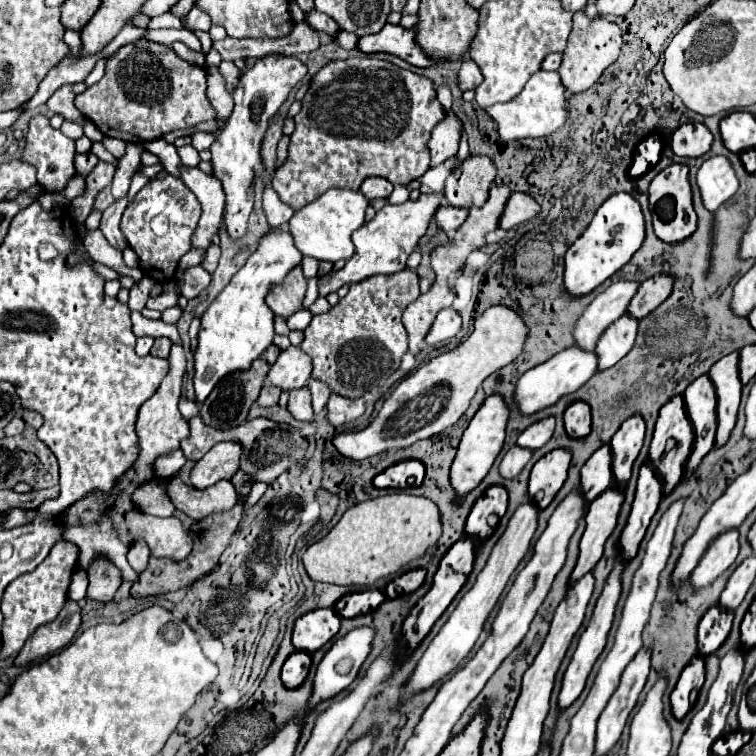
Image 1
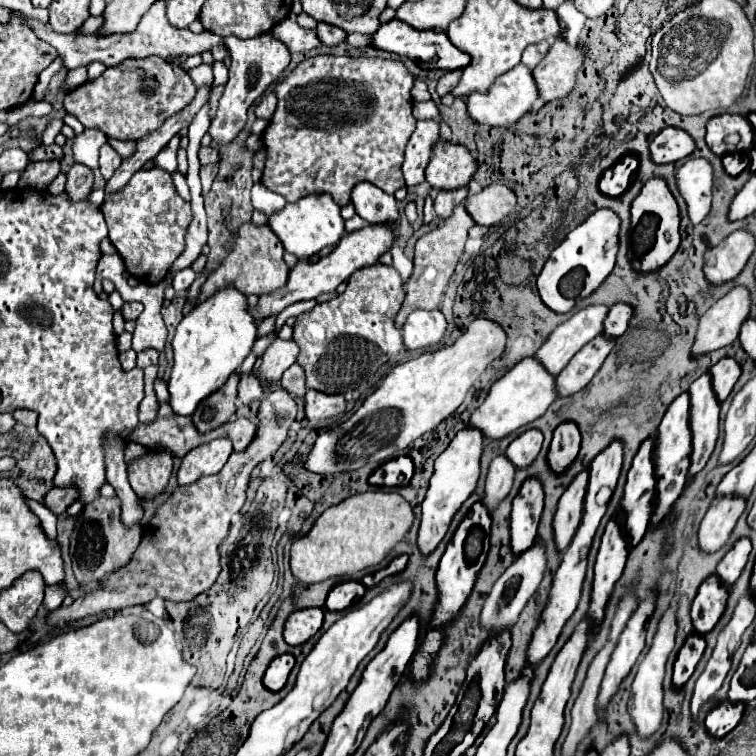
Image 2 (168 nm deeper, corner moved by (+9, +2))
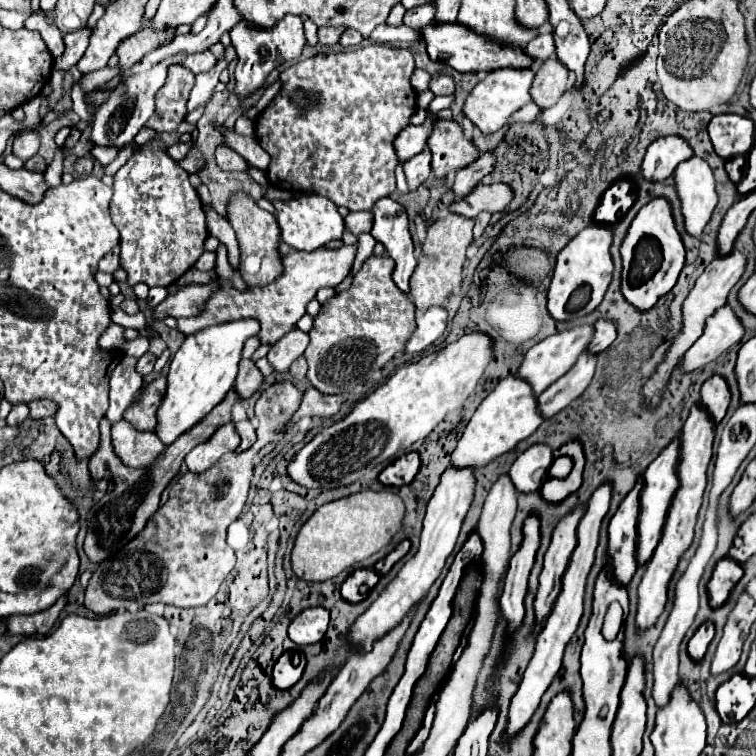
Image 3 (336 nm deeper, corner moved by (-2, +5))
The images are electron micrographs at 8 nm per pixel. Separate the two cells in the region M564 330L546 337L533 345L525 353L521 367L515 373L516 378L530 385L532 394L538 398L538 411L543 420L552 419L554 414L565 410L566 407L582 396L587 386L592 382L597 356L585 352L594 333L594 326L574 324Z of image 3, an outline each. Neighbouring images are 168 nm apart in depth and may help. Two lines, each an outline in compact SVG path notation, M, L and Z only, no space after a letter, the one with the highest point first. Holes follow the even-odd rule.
M588 324L574 325L575 327L573 327L573 329L571 329L571 325L564 330L560 330L560 332L537 342L537 345L533 345L529 351L525 353L521 367L517 369L515 375L516 378L523 380L530 385L532 394L536 398L543 394L543 391L547 390L552 383L557 381L557 379L566 375L567 371L570 371L571 367L575 366L577 358L585 352L585 347L588 347L594 333L594 326Z
M583 352L577 358L574 367L566 375L552 383L543 394L538 396L538 411L543 420L552 419L554 414L565 410L566 407L582 396L587 386L592 382L597 356Z

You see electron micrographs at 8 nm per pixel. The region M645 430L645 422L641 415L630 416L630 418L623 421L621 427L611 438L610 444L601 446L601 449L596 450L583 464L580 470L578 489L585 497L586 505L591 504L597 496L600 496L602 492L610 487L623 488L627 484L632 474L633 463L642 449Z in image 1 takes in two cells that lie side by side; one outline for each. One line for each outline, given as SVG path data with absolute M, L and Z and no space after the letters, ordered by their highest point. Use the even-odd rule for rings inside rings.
M635 414L623 421L621 427L611 438L610 471L612 471L612 487L623 488L631 474L633 463L642 449L645 437L645 422L641 415Z
M604 445L583 464L578 489L585 497L586 505L591 504L597 496L612 487L613 474L610 471L610 460L610 447Z

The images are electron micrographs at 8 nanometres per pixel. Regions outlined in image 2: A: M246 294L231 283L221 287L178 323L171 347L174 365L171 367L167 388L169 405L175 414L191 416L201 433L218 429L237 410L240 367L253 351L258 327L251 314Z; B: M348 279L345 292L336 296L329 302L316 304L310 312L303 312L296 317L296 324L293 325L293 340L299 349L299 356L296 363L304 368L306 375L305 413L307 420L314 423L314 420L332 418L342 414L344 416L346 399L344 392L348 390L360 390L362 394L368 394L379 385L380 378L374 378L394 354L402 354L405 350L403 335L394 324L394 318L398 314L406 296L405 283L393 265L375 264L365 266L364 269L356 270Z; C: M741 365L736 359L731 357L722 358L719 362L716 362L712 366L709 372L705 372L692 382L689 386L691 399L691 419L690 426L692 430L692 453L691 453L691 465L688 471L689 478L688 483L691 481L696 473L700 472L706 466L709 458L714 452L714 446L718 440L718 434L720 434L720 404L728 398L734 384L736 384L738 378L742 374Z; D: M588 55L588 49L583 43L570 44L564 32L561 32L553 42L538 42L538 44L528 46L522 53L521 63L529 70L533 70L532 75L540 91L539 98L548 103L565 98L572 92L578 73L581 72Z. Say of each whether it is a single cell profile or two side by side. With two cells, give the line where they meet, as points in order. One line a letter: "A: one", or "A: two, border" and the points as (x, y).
A: two, border (237, 372), (233, 373), (218, 389), (204, 397), (191, 415)
B: two, border (308, 389), (312, 388), (326, 393), (342, 394)
C: two, border (709, 372), (715, 394), (721, 400)
D: two, border (551, 42), (547, 53), (533, 70)

